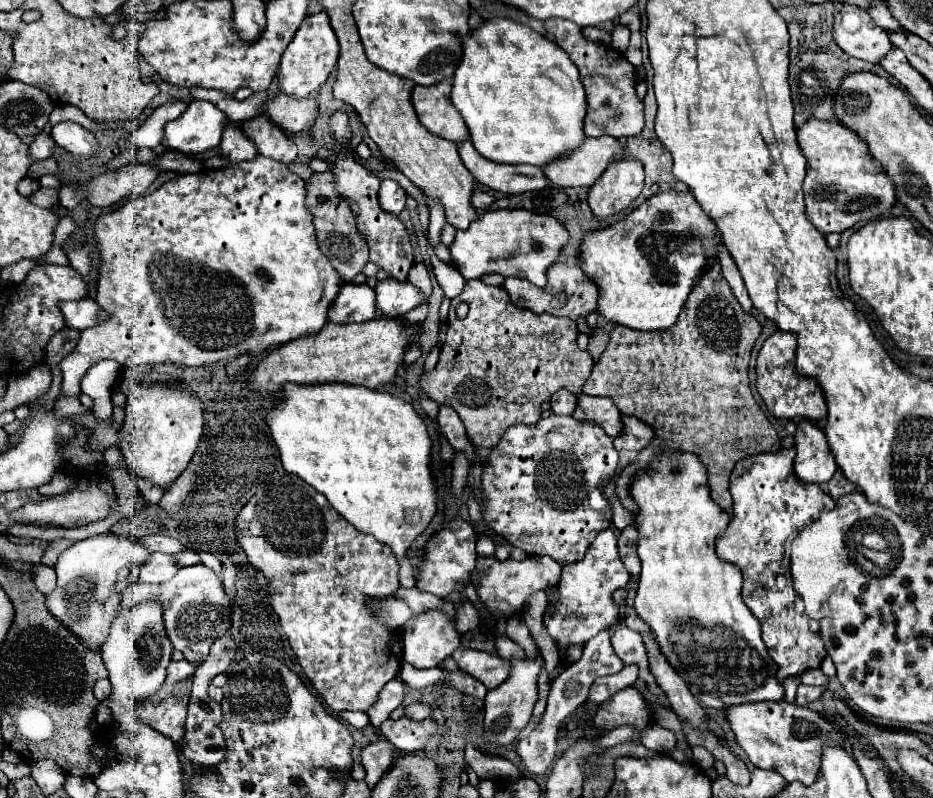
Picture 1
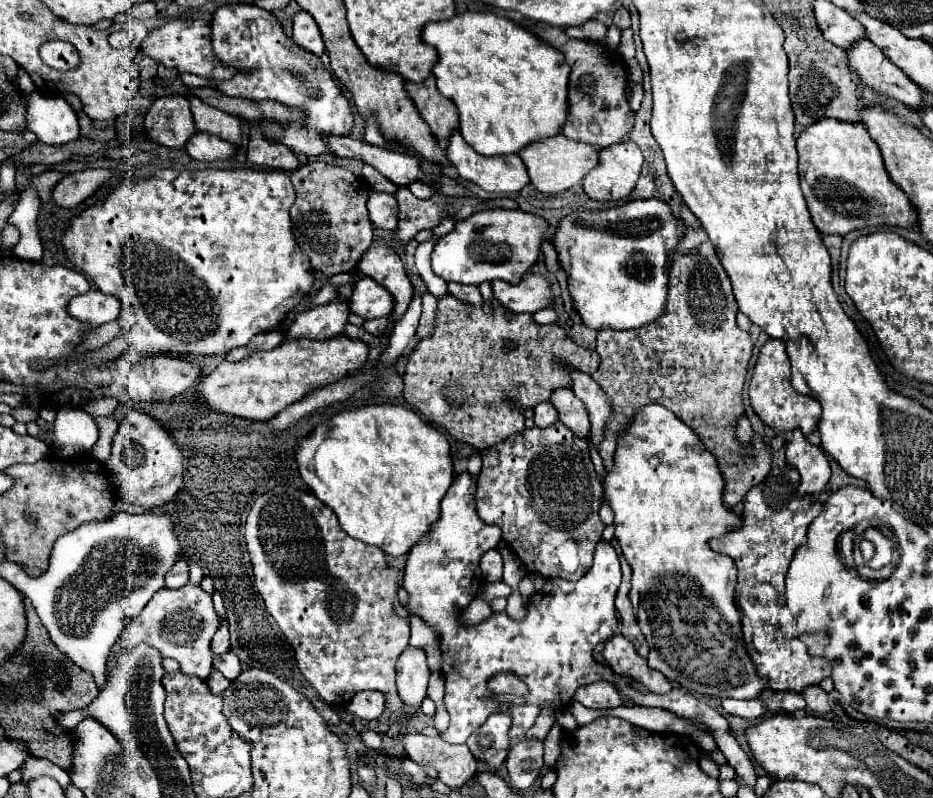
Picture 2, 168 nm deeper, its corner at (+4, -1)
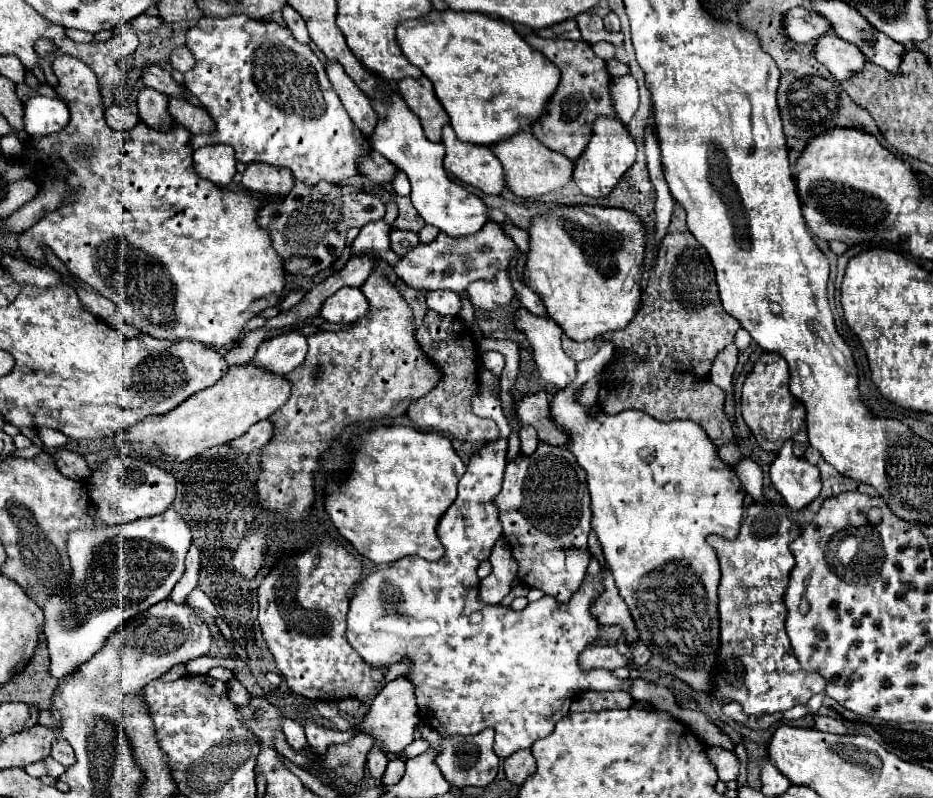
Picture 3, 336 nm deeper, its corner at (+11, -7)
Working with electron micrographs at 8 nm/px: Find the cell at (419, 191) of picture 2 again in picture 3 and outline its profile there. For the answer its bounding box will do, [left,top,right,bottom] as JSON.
[391,169,411,195]

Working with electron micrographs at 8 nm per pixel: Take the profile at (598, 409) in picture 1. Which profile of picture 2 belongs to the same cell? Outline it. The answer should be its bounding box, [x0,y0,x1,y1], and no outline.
[550,389,590,437]

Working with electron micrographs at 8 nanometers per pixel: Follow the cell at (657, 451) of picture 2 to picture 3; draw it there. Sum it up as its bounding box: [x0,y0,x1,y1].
[551,341,745,693]

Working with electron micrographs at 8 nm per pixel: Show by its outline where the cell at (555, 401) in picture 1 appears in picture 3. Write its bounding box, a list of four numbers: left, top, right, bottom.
[519,427,539,457]

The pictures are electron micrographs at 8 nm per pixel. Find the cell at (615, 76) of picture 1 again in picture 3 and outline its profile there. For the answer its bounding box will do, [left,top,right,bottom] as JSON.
[525,35,615,161]

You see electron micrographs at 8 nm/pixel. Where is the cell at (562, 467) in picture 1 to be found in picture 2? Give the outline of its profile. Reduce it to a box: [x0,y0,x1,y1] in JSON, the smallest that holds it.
[476,423,604,581]

